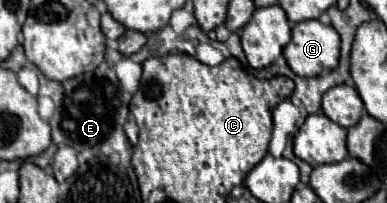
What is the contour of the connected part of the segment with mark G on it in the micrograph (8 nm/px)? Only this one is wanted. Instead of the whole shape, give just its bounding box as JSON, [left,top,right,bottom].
[283,19,339,77]

